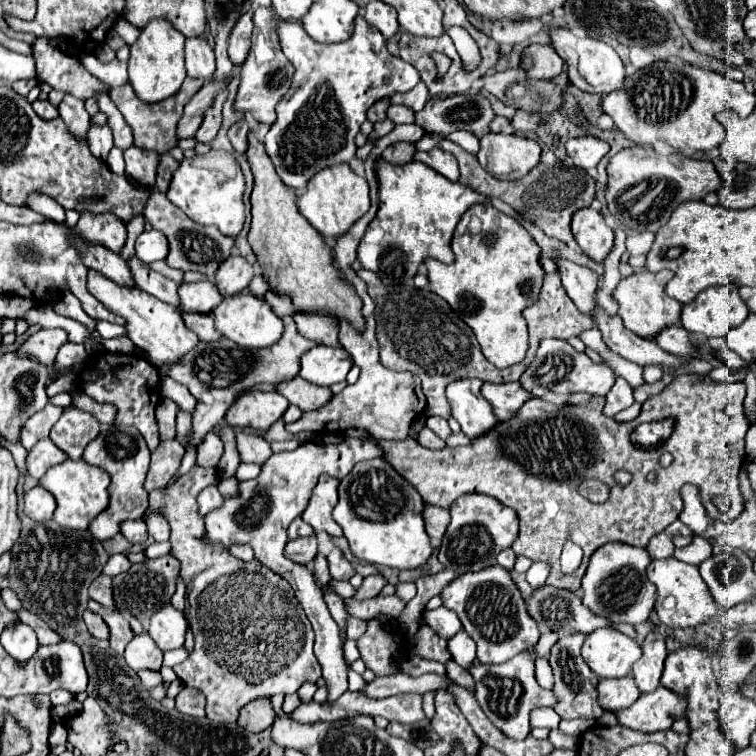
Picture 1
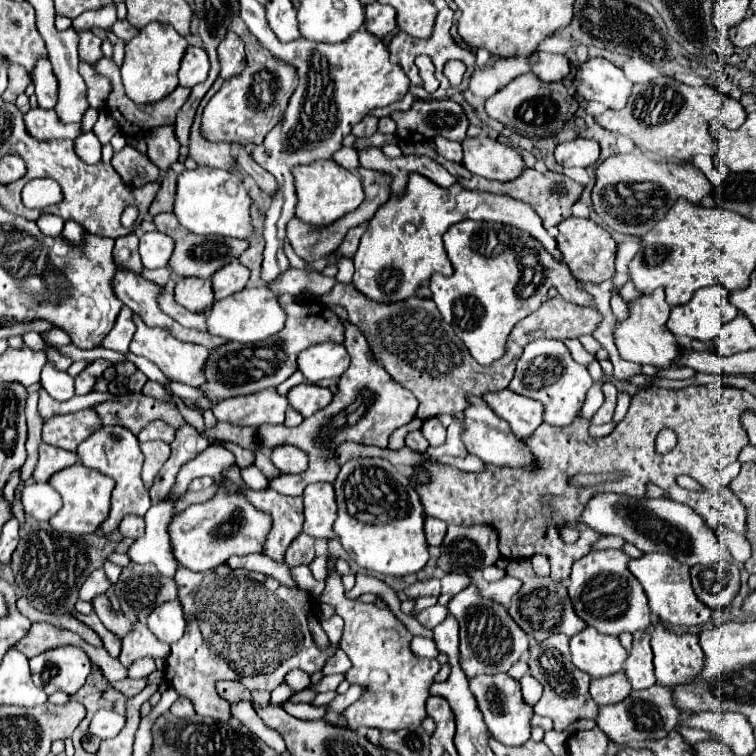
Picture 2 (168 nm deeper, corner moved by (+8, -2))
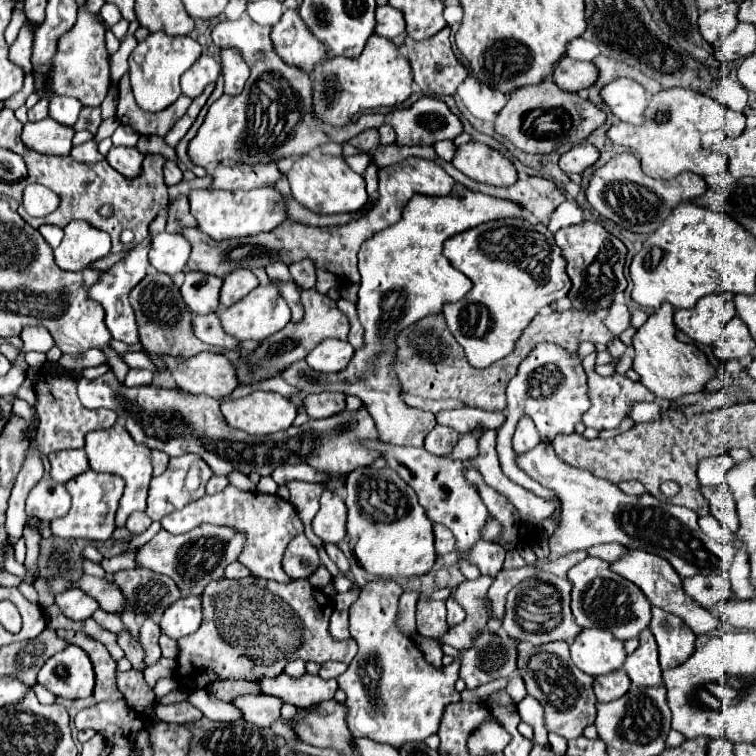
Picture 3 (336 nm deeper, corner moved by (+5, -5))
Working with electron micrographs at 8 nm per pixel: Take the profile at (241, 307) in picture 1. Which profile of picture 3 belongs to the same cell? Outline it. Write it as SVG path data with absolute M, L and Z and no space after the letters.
M269 283L269 285L259 285L259 287L255 287L245 299L241 299L241 301L235 303L235 305L231 305L229 309L223 309L223 311L219 313L219 319L221 319L223 329L225 329L229 335L233 335L233 337L237 337L237 339L241 339L241 341L243 341L243 339L263 341L263 339L267 339L269 335L281 331L281 329L289 323L289 319L291 319L291 309L289 309L289 305L285 303L285 299L281 297L279 289Z

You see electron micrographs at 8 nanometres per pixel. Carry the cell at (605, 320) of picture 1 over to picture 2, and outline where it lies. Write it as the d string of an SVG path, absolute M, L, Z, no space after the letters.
M462 220L446 230L444 246L454 274L436 274L430 278L432 300L442 318L466 344L472 358L482 366L490 366L504 356L506 340L516 322L532 314L548 298L552 286L558 288L564 300L596 308L594 298L584 288L578 288L580 284L570 276L566 264L558 264L534 238L518 228L496 222Z

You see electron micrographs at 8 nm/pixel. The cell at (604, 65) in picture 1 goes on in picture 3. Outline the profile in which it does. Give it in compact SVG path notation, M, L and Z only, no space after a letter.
M625 77L615 79L601 91L601 97L619 121L633 125L643 123L643 113L649 105L649 95L637 81Z

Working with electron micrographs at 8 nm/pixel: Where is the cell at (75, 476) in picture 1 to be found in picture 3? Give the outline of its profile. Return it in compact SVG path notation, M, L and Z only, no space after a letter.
M85 471L77 477L73 477L69 483L65 483L67 491L71 493L71 509L65 517L51 521L51 531L57 537L81 537L89 541L107 541L115 531L115 513L119 507L119 499L123 495L125 481L119 475L111 473L97 473L97 471Z

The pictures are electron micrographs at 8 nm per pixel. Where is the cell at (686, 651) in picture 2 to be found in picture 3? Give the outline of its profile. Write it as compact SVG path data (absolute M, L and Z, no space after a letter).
M653 607L651 609L651 623L649 629L657 639L659 645L659 663L661 669L677 667L685 663L695 649L695 633L675 615Z

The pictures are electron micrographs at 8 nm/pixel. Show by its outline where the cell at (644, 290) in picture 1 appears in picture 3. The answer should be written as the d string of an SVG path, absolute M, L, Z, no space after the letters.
M663 303L633 337L633 369L641 375L641 383L651 393L661 395L669 401L675 401L687 393L703 391L707 381L715 377L715 371L709 367L707 357L699 351L697 345L681 343L675 339L673 313L675 309L669 303Z

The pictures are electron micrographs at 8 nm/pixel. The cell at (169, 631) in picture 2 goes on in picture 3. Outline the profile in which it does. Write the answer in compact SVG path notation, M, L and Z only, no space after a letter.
M183 597L165 609L161 617L161 631L171 639L181 639L199 629L203 617L201 597Z

